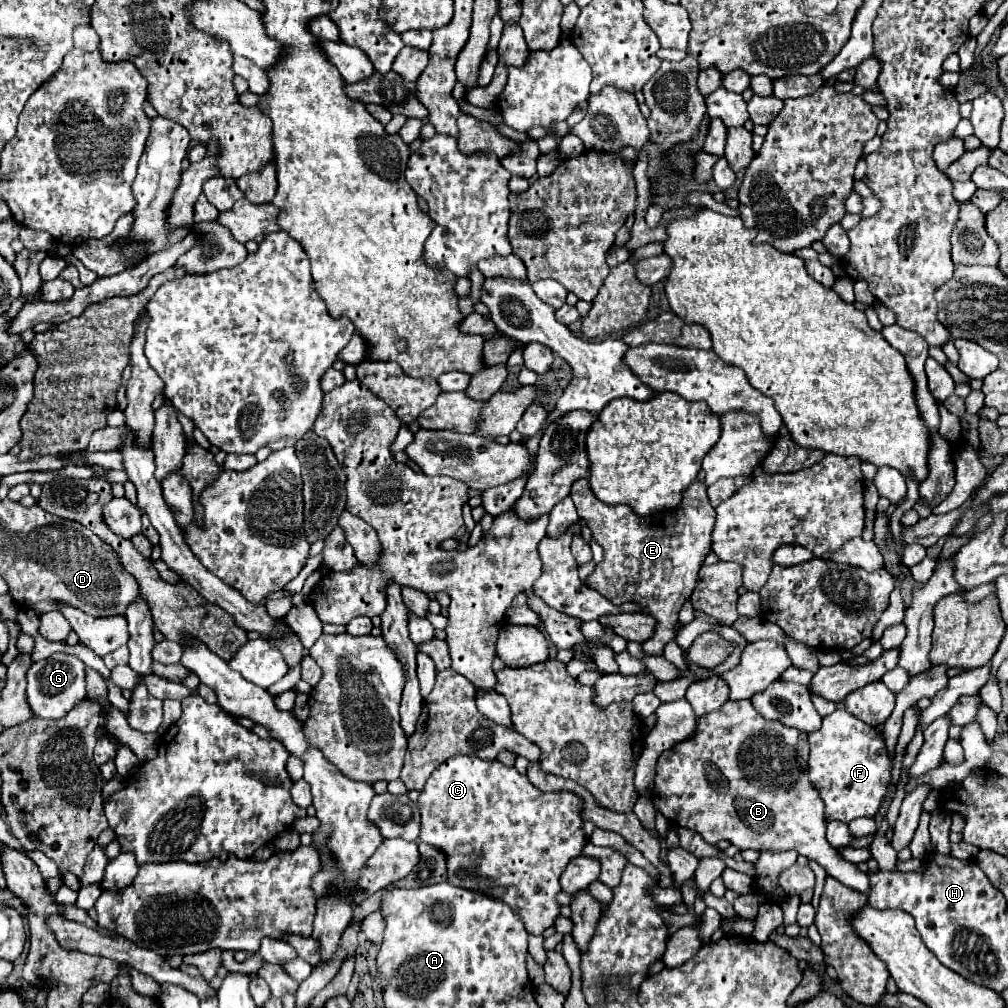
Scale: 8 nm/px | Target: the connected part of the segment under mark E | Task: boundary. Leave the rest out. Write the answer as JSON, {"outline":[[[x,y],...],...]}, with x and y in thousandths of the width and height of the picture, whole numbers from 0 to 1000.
{"outline":[[[580,473],[568,479],[566,495],[574,513],[588,527],[590,537],[600,547],[598,557],[584,570],[582,578],[606,598],[630,596],[638,602],[638,608],[648,610],[654,620],[650,630],[636,642],[640,650],[658,650],[660,638],[670,634],[672,608],[686,590],[695,559],[705,547],[709,505],[703,501],[701,481],[697,477],[684,481],[684,485],[678,488],[678,497],[674,501],[678,507],[674,511],[654,509],[642,515],[630,511],[622,501],[602,503],[600,499],[594,499]]]}

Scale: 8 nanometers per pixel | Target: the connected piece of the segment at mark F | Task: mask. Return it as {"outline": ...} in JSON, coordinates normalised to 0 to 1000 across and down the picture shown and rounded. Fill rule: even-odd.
{"outline":[[[830,703],[816,713],[813,725],[803,729],[803,737],[803,771],[818,795],[818,813],[832,813],[842,816],[850,811],[870,809],[884,773],[874,725],[852,715],[842,705]]]}

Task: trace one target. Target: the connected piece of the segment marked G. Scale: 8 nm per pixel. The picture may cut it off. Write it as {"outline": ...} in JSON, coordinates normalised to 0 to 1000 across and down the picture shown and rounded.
{"outline":[[[53,648],[51,652],[37,656],[27,666],[27,697],[33,707],[43,713],[61,713],[72,699],[86,693],[84,684],[84,658],[68,648]]]}

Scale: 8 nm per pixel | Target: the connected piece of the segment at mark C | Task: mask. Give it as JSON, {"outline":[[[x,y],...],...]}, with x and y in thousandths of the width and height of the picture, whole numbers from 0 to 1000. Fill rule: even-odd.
{"outline":[[[453,749],[438,757],[424,773],[416,789],[418,801],[418,834],[438,842],[443,848],[445,876],[501,894],[519,912],[525,926],[537,928],[555,910],[551,886],[557,884],[555,868],[566,850],[576,848],[580,828],[576,824],[576,793],[564,785],[539,787],[527,779],[511,761],[501,761],[495,755],[479,755],[471,749]]]}

